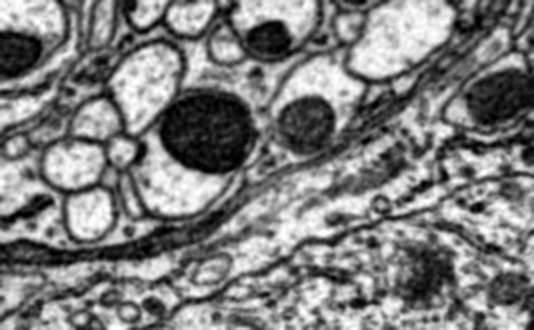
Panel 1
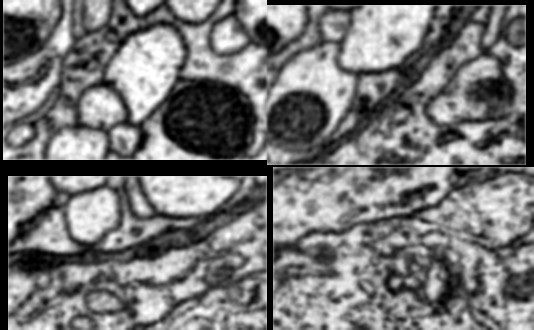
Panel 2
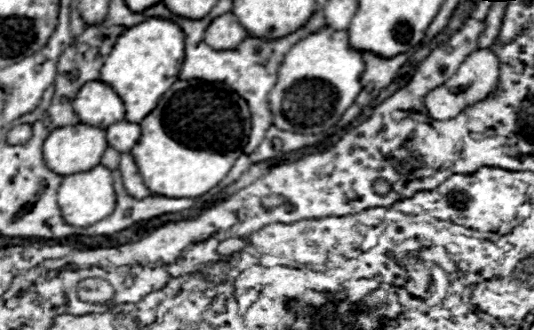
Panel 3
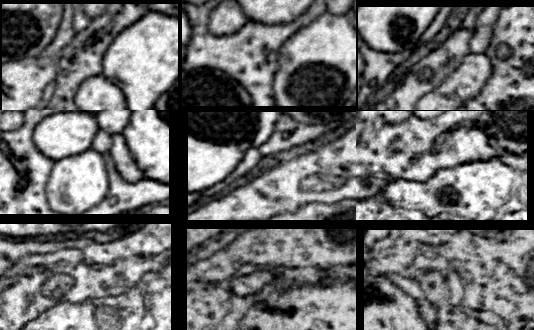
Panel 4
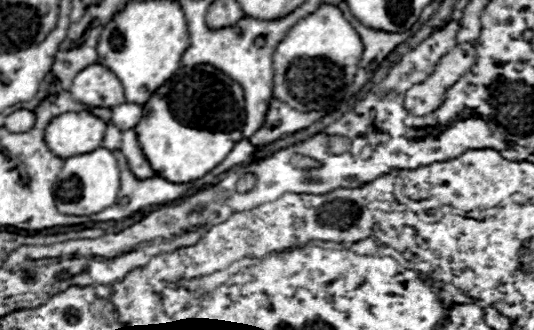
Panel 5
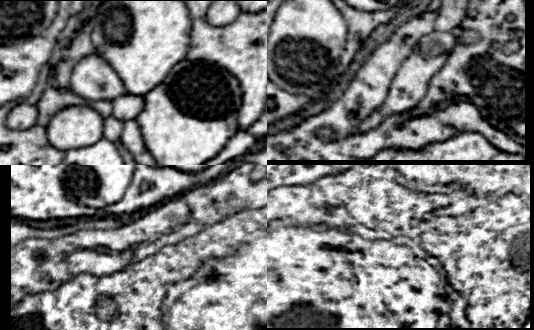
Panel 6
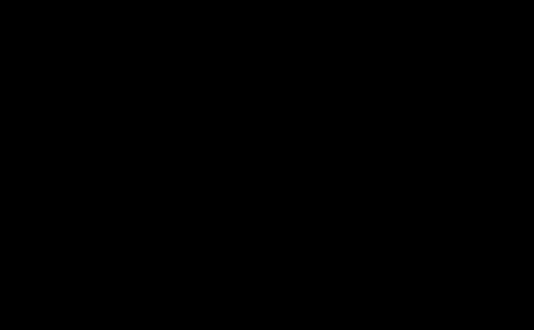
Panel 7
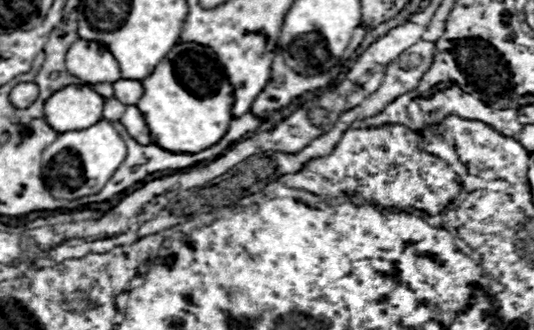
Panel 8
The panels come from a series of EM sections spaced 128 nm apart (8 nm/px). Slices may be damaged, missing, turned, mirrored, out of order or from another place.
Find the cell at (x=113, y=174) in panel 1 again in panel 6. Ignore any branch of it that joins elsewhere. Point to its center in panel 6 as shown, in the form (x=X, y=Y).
(x=112, y=129)

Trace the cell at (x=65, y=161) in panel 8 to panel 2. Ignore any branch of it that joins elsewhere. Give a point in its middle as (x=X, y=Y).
(x=92, y=215)

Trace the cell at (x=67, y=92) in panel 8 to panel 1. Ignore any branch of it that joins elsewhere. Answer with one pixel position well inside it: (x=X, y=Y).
(x=74, y=163)

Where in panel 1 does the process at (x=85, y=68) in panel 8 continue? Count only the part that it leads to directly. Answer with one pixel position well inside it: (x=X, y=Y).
(x=95, y=121)

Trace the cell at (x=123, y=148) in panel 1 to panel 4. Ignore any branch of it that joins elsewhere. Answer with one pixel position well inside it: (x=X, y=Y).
(x=115, y=120)

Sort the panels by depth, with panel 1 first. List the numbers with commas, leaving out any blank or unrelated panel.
1, 2, 3, 4, 5, 6, 8

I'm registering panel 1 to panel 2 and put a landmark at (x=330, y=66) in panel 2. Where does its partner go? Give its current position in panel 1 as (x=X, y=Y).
(x=340, y=59)

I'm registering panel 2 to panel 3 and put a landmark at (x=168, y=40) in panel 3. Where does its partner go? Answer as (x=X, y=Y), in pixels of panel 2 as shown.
(x=171, y=34)

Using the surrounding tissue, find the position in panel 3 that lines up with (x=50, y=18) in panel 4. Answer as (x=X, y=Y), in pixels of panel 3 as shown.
(x=48, y=15)

